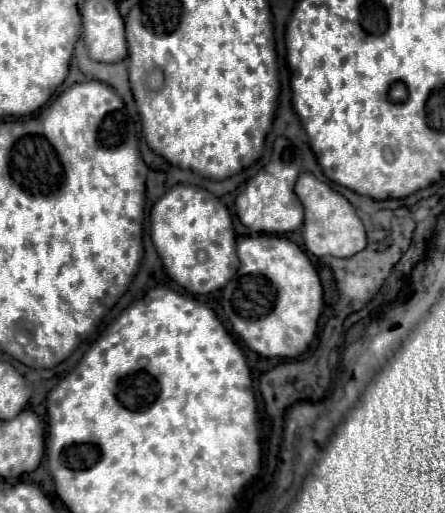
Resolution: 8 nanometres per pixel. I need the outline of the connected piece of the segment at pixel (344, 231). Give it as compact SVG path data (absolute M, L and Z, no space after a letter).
M303 172L297 178L295 194L299 196L305 208L305 224L303 224L303 240L305 248L315 256L337 256L337 258L351 258L353 254L361 252L367 246L367 236L363 222L359 220L355 208L335 192L329 184L317 180L311 172Z

